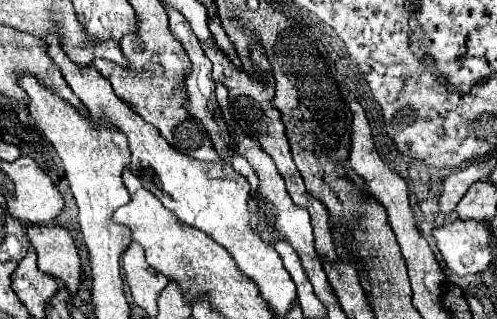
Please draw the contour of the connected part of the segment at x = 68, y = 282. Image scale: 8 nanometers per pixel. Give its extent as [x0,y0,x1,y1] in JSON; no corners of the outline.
[28,225,82,295]

